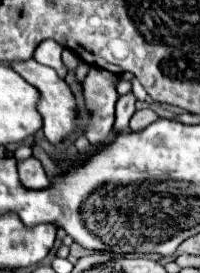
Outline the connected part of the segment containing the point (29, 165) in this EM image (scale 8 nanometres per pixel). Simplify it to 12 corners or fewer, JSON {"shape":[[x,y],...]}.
{"shape":[[34,156],[18,162],[20,182],[32,190],[50,188]]}

